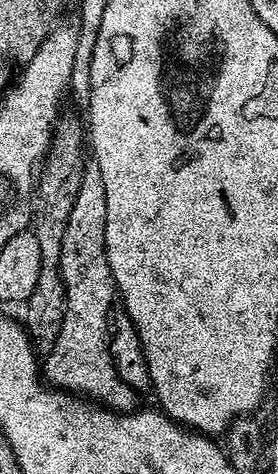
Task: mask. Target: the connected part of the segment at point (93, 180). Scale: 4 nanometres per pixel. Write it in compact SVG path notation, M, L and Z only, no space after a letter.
M94 159L84 162L82 187L74 195L74 207L70 207L70 219L66 223L66 235L62 235L60 274L64 280L64 322L62 331L54 343L54 351L47 354L42 373L49 386L65 393L83 395L113 411L132 411L137 408L139 397L149 396L150 382L144 349L136 333L134 323L124 309L120 292L116 289L114 275L106 255L106 187L102 184L102 171Z

